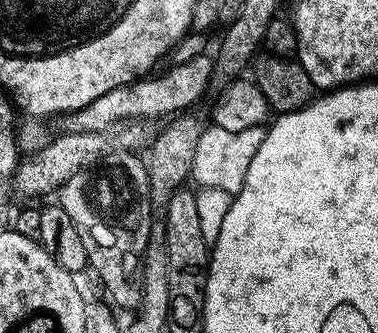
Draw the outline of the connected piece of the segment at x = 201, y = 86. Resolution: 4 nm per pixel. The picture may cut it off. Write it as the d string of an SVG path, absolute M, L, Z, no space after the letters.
M199 53L196 57L191 57L188 61L183 61L180 65L175 65L172 69L164 71L160 77L148 75L140 80L132 81L129 85L122 85L81 107L73 114L74 132L76 133L107 133L114 125L119 125L122 121L126 123L148 123L155 121L158 117L168 118L170 115L179 115L190 105L195 105L203 97L203 92L210 87L211 81L215 77L214 60L205 54Z

